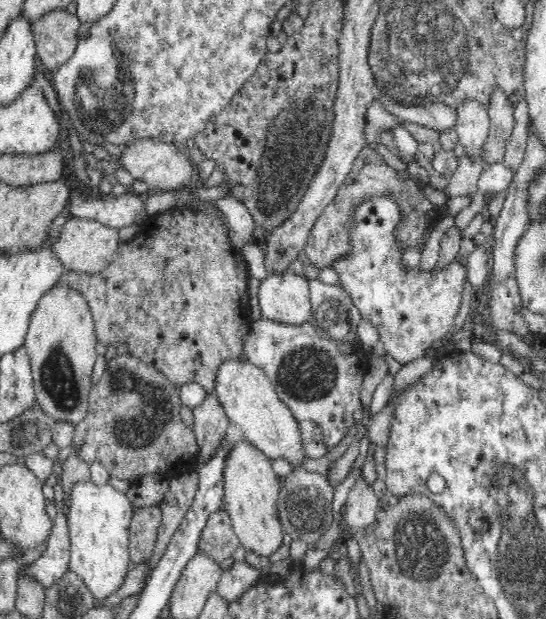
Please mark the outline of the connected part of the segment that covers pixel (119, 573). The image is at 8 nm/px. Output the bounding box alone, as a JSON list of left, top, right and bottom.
[67,479,134,600]

